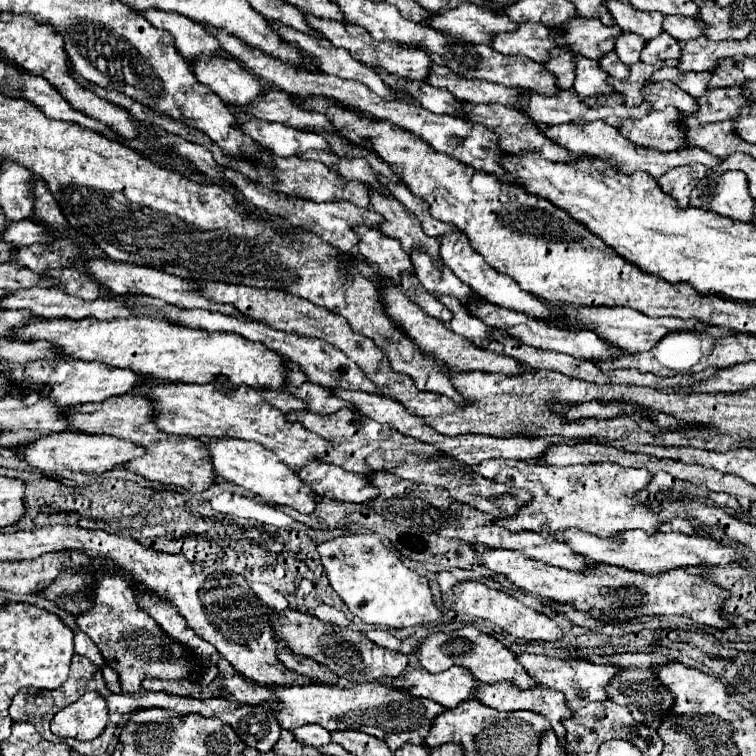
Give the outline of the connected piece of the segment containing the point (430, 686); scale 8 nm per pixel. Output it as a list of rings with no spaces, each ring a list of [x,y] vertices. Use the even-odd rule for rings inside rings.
[[[452,666],[440,674],[432,674],[428,670],[414,670],[406,672],[392,680],[396,688],[408,688],[410,694],[436,700],[446,708],[456,708],[460,702],[470,698],[474,690],[480,686],[466,668]]]

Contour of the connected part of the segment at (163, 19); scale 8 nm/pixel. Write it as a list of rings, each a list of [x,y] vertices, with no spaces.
[[[144,12],[150,24],[156,28],[168,30],[174,36],[174,44],[178,52],[194,62],[200,56],[214,56],[222,52],[218,40],[210,36],[210,32],[202,24],[192,24],[192,20],[184,20],[184,16],[176,16],[176,12]]]

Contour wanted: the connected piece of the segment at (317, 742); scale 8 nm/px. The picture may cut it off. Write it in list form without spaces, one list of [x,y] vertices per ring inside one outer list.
[[[304,724],[304,726],[296,728],[292,734],[296,736],[296,740],[300,744],[312,746],[312,748],[320,748],[330,742],[330,732],[318,724]]]

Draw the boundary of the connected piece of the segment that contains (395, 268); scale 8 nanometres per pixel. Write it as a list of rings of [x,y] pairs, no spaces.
[[[360,226],[356,228],[360,242],[358,248],[366,262],[376,264],[382,276],[392,278],[396,284],[400,282],[402,272],[414,274],[414,266],[410,262],[410,254],[400,248],[400,242],[388,236],[382,236],[378,230]]]

